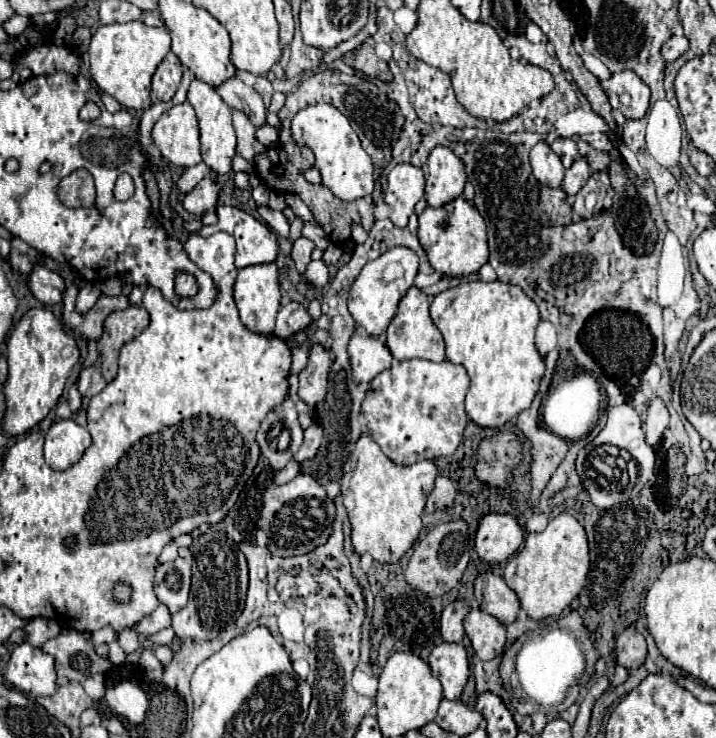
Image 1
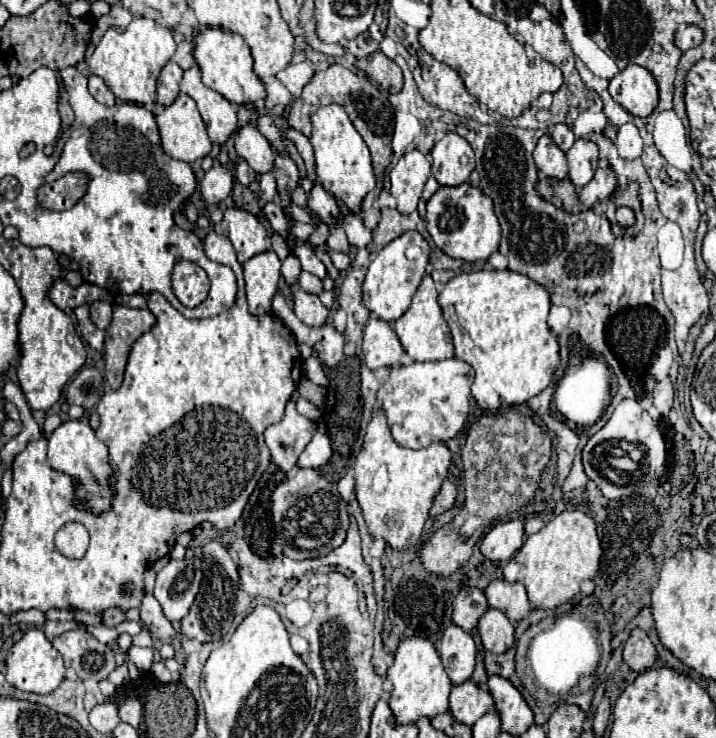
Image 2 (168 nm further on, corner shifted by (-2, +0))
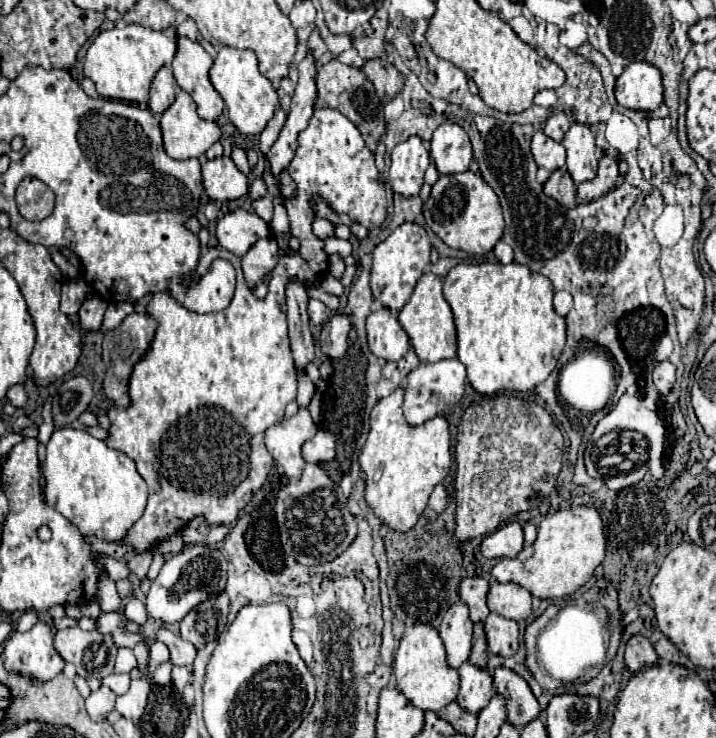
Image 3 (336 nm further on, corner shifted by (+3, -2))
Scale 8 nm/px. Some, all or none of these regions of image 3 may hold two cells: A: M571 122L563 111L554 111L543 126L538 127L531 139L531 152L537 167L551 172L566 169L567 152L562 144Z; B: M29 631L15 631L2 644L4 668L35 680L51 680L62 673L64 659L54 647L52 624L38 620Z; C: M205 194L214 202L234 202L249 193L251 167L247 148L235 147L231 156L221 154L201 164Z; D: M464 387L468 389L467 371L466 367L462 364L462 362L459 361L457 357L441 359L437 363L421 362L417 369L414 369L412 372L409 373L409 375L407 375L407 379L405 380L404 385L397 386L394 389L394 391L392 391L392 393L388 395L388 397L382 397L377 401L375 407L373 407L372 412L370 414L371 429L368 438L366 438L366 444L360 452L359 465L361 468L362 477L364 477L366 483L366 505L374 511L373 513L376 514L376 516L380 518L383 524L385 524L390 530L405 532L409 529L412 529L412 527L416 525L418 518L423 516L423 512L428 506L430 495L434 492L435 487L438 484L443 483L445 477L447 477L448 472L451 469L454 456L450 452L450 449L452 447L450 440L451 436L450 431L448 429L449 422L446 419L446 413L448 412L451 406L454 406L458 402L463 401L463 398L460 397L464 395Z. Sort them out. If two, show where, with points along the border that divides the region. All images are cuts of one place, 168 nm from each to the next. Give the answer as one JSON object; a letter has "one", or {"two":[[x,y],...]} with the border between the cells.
{"A":{"two":[[539,127],[545,134],[561,142]]},"B":"one","C":{"two":[[231,156],[233,162],[249,176]]},"D":{"two":[[404,385],[402,412],[403,417],[409,424],[420,424],[431,416],[445,413]]}}

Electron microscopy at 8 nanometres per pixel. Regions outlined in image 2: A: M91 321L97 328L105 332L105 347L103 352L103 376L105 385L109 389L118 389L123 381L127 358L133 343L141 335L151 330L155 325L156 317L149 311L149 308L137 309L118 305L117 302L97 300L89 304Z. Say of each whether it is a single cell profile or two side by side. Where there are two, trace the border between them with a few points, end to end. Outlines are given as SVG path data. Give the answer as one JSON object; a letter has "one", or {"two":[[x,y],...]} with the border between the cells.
{"A":{"two":[[113,302],[112,318],[108,327],[104,330]]}}

